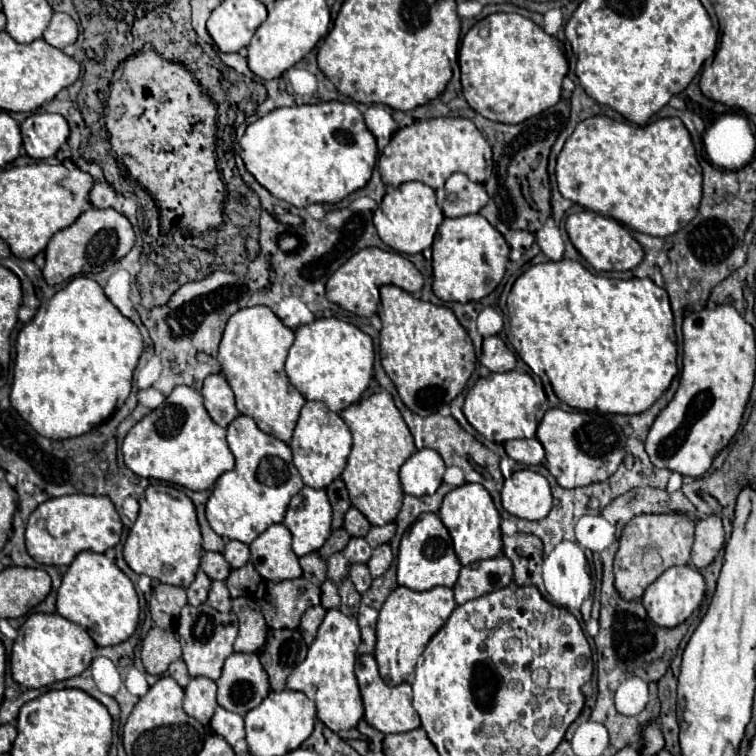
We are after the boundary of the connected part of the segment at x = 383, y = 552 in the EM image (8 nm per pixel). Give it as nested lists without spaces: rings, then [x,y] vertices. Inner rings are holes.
[[[380,545],[374,549],[372,553],[372,559],[366,563],[368,569],[370,569],[370,575],[372,577],[380,577],[388,571],[392,563],[392,551],[390,551],[390,545]]]

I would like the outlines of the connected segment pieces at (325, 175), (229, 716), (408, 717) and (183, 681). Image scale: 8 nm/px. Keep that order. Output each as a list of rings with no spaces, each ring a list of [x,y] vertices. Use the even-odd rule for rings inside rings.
[[[342,101],[274,109],[246,127],[246,133],[240,139],[240,147],[242,147],[240,157],[246,169],[256,177],[256,181],[262,187],[266,187],[274,197],[294,207],[308,207],[312,203],[334,205],[346,199],[350,193],[362,189],[370,181],[378,157],[376,139],[364,125],[362,113],[354,103]]]
[[[218,707],[210,719],[210,727],[214,733],[224,737],[232,747],[236,747],[240,741],[244,741],[244,719],[238,713],[224,711]]]
[[[360,655],[356,661],[356,679],[360,685],[362,701],[364,701],[364,719],[382,733],[406,733],[420,727],[420,719],[412,707],[412,687],[408,683],[402,685],[386,685],[378,673],[378,665],[374,655]]]
[[[182,659],[174,661],[174,663],[168,667],[168,675],[174,677],[176,683],[178,683],[180,687],[186,687],[188,681],[190,681],[190,675],[188,675],[188,669],[186,669],[186,663],[184,663]]]

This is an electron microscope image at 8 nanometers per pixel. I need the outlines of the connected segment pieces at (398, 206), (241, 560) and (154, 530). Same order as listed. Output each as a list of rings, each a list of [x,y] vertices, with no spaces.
[[[408,181],[408,183],[402,183],[400,187],[390,189],[384,195],[372,221],[380,239],[388,247],[392,247],[398,253],[412,255],[412,253],[422,253],[424,249],[432,246],[436,229],[442,223],[442,219],[444,219],[444,215],[442,215],[440,207],[436,205],[434,189],[420,181]]]
[[[228,541],[226,549],[224,549],[224,557],[234,569],[238,569],[238,567],[244,567],[250,561],[250,549],[248,549],[246,543]]]
[[[150,484],[146,493],[138,499],[140,505],[138,519],[136,519],[134,527],[130,529],[130,535],[124,543],[124,559],[130,565],[130,569],[140,575],[144,573],[160,583],[188,587],[200,567],[200,557],[202,557],[202,535],[200,535],[200,527],[196,521],[196,507],[188,495],[180,493],[180,499],[176,499],[176,497],[164,493],[159,486],[159,484]]]

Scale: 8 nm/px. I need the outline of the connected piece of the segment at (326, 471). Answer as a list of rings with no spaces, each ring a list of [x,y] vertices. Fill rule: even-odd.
[[[306,401],[288,445],[294,453],[294,465],[300,471],[304,483],[312,489],[324,489],[342,475],[346,467],[346,459],[352,449],[352,433],[346,427],[346,423],[340,419],[340,415],[328,411],[324,403]]]

